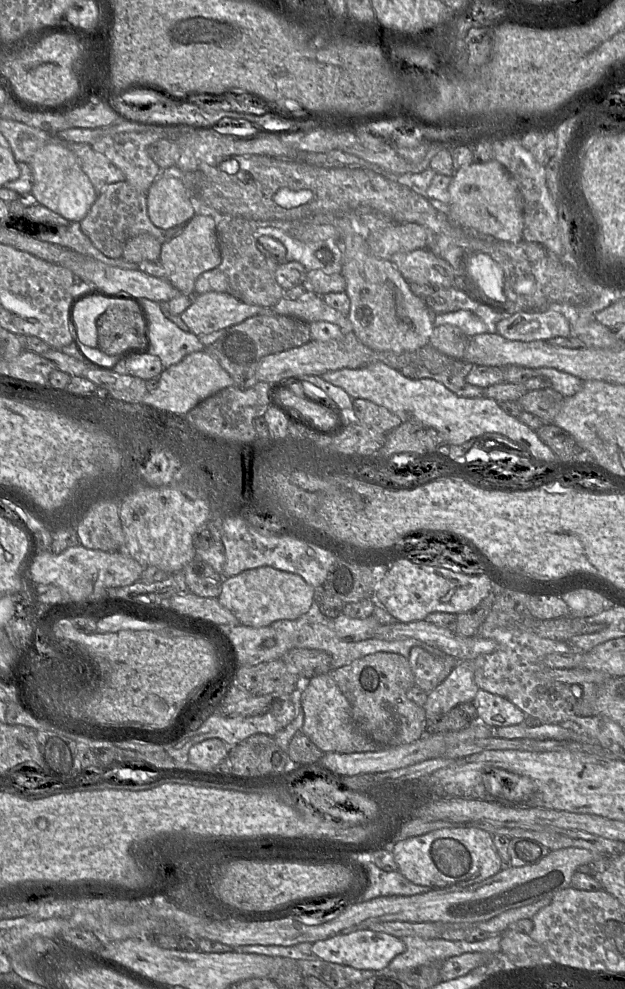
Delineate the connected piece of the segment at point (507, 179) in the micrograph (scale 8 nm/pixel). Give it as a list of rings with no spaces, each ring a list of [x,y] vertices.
[[[495,159],[473,162],[456,169],[449,186],[449,218],[457,225],[492,236],[501,241],[518,243],[523,239],[523,197],[507,169]]]

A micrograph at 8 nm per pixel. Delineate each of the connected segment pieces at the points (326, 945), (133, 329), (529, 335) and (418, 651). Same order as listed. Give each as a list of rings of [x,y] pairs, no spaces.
[[[359,929],[348,934],[341,934],[325,940],[312,943],[312,953],[320,959],[356,969],[381,970],[386,968],[390,961],[404,952],[405,944],[393,935],[376,932],[371,929]]]
[[[93,296],[79,301],[73,309],[70,331],[85,359],[95,366],[112,369],[129,347],[145,341],[143,321],[137,305],[129,300]]]
[[[543,309],[507,314],[498,322],[496,333],[512,341],[547,341],[571,336],[572,327],[562,314]]]
[[[415,646],[410,651],[408,662],[414,685],[429,693],[447,678],[460,661],[451,656],[434,656],[424,648]]]

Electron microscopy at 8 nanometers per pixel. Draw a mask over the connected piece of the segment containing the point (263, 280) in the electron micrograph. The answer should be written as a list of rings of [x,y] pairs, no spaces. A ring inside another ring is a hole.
[[[215,215],[217,217],[216,222],[216,235],[219,245],[219,250],[221,254],[221,263],[214,269],[206,271],[202,273],[197,280],[195,281],[195,295],[201,295],[208,292],[219,292],[219,293],[225,293],[233,296],[234,298],[240,300],[243,303],[254,305],[254,306],[260,306],[264,309],[271,309],[277,302],[284,297],[284,290],[278,285],[275,279],[275,272],[277,270],[277,267],[281,263],[276,263],[270,258],[265,257],[256,247],[255,238],[253,237],[253,232],[256,229],[259,228],[266,228],[266,227],[277,227],[278,225],[281,225],[281,223],[290,223],[290,222],[277,222],[277,221],[255,221],[255,220],[248,220],[246,218],[240,217],[240,216],[233,216],[233,215]]]

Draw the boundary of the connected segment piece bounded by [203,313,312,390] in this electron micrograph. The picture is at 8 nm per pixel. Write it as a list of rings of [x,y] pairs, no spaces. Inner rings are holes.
[[[262,313],[226,329],[221,338],[204,346],[203,350],[217,359],[233,379],[235,387],[247,390],[258,382],[256,370],[264,357],[300,347],[310,341],[312,340],[308,323],[297,318]]]

